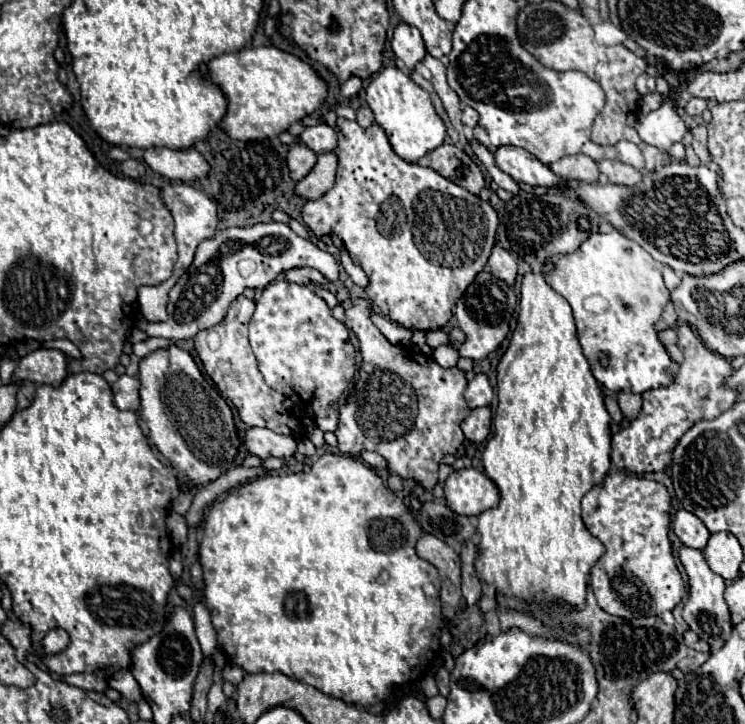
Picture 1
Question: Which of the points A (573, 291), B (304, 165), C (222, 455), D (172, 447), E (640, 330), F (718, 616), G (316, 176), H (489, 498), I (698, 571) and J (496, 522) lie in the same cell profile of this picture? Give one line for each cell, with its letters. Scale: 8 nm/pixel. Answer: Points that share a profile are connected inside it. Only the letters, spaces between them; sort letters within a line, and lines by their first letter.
A E
B
C D
F I
G
H
J

